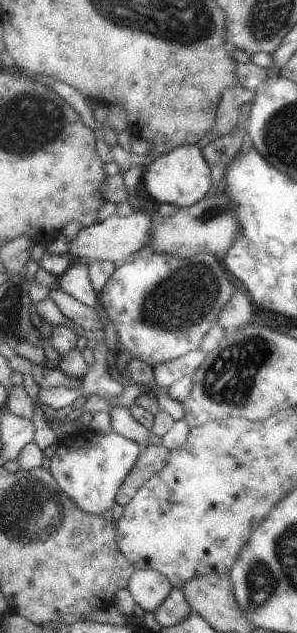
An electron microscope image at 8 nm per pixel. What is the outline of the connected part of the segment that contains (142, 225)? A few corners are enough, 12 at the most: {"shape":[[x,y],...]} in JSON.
{"shape":[[112,215],[47,251],[119,263],[145,249],[152,216]]}

